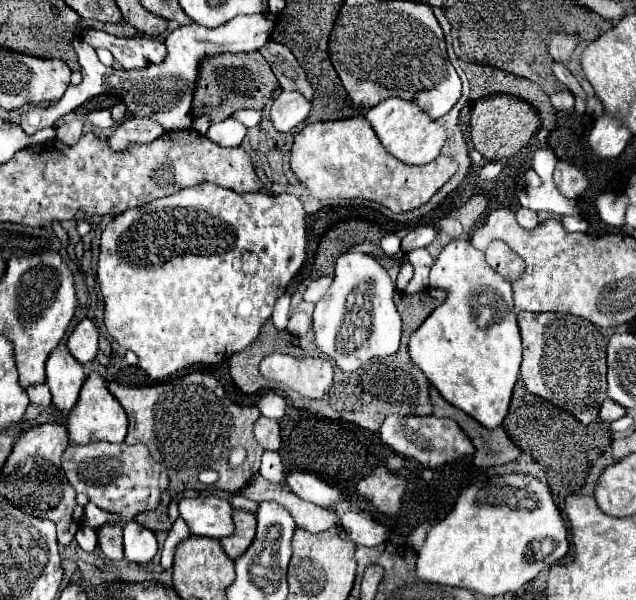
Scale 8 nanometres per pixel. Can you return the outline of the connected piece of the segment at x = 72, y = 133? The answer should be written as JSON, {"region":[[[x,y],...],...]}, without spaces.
{"region":[[[71,120],[57,126],[57,140],[73,146],[83,136],[83,126],[85,126],[83,120]]]}

